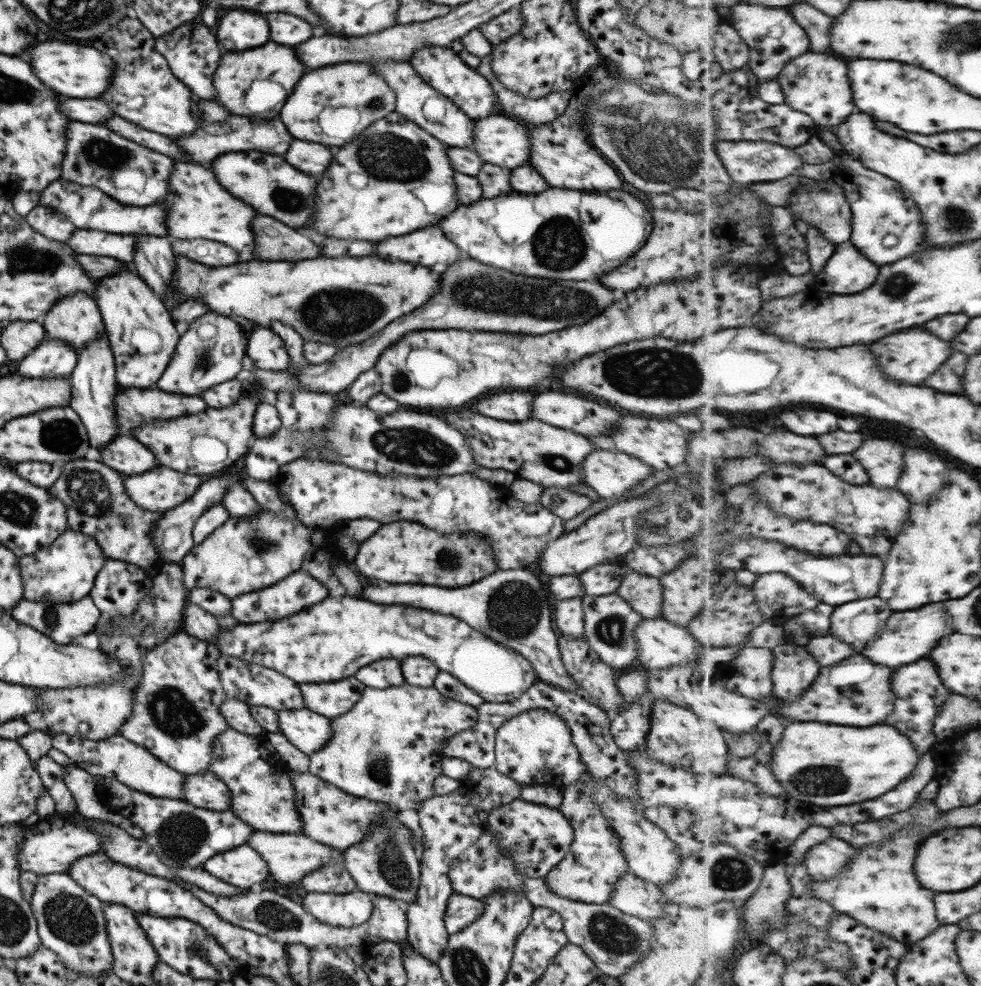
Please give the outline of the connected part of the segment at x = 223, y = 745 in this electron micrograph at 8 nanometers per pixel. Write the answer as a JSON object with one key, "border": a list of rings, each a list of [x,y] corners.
{"border":[[[230,728],[215,741],[215,754],[208,766],[232,793],[230,810],[255,830],[272,833],[302,833],[302,817],[296,809],[296,790],[290,767],[260,735],[241,734]]]}

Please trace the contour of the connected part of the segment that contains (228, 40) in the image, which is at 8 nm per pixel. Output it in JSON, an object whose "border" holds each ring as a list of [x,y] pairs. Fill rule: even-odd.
{"border":[[[231,9],[218,19],[217,41],[223,50],[236,52],[266,44],[270,40],[268,24],[260,13]]]}

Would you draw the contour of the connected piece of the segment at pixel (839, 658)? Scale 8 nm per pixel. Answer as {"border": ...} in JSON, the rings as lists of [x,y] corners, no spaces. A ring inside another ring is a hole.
{"border":[[[834,634],[811,638],[807,648],[819,660],[822,667],[836,666],[858,653],[848,642],[838,640],[838,637],[834,638]]]}

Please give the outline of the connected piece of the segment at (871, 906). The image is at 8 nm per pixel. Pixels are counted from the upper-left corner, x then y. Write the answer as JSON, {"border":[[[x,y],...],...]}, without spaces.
{"border":[[[912,826],[884,848],[864,848],[858,856],[860,860],[850,864],[850,870],[842,872],[838,878],[826,882],[812,879],[812,894],[830,902],[838,912],[853,916],[890,938],[910,944],[926,940],[944,924],[936,912],[938,892],[924,888],[916,874],[916,846],[920,844],[920,832],[920,826]]]}

